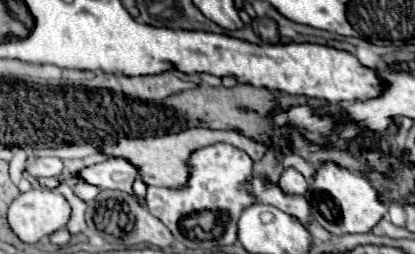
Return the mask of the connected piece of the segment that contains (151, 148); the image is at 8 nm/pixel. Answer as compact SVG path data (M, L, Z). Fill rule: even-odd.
M194 127L194 129L186 129L174 135L156 135L156 137L138 137L138 139L116 139L116 141L108 141L100 147L100 153L108 155L108 157L124 157L126 161L132 161L132 165L136 165L138 169L138 177L146 183L146 185L160 185L160 187L182 187L188 179L188 169L186 169L186 159L190 157L192 151L212 145L212 143L230 143L242 151L246 151L254 161L262 159L262 155L270 149L270 145L254 141L242 133L236 131L212 131L212 129L202 129L202 127Z

